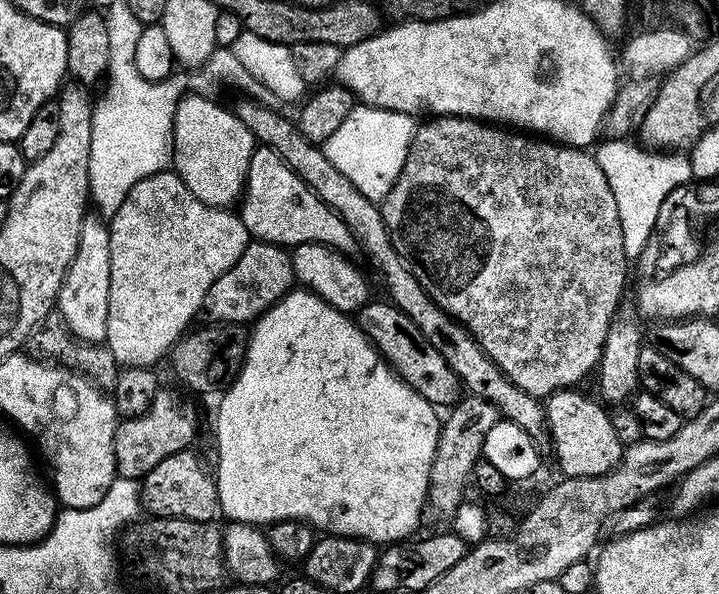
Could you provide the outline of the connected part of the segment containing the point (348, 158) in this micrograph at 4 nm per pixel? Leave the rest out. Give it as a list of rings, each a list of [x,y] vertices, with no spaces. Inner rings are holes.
[[[357,106],[322,145],[324,153],[342,174],[346,174],[346,178],[350,178],[350,182],[354,182],[354,186],[358,186],[358,190],[362,190],[362,194],[366,194],[366,198],[383,202],[408,160],[408,147],[412,145],[414,131],[412,120],[406,112]]]

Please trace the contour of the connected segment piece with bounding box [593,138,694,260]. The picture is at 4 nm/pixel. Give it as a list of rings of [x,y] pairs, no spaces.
[[[608,138],[608,141],[601,141],[595,147],[593,156],[614,193],[622,230],[623,252],[630,260],[636,260],[656,228],[658,214],[667,205],[667,198],[678,187],[691,183],[694,177],[692,161],[681,151],[651,150],[625,143],[628,142],[622,138]]]

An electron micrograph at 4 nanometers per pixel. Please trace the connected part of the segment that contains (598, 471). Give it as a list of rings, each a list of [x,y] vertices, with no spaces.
[[[580,390],[556,392],[546,400],[554,460],[560,463],[565,477],[601,476],[619,464],[625,445],[621,444],[618,434],[614,434],[611,415],[604,413],[605,405],[595,404],[590,397],[576,391]]]

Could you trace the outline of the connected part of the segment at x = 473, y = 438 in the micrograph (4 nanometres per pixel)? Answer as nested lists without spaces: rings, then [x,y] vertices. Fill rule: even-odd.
[[[465,395],[449,409],[449,416],[443,417],[440,425],[440,437],[434,454],[434,462],[428,479],[428,503],[427,507],[436,512],[448,512],[455,514],[461,511],[464,500],[464,491],[472,480],[472,471],[476,461],[481,459],[484,450],[484,439],[494,426],[501,414],[497,406],[492,402]]]

